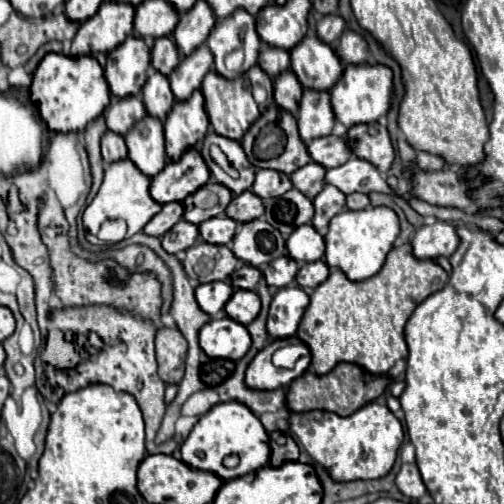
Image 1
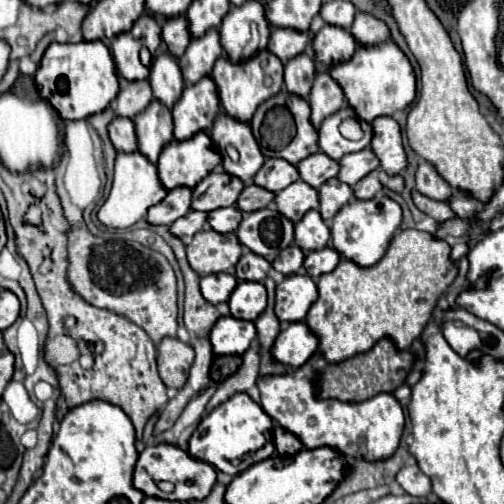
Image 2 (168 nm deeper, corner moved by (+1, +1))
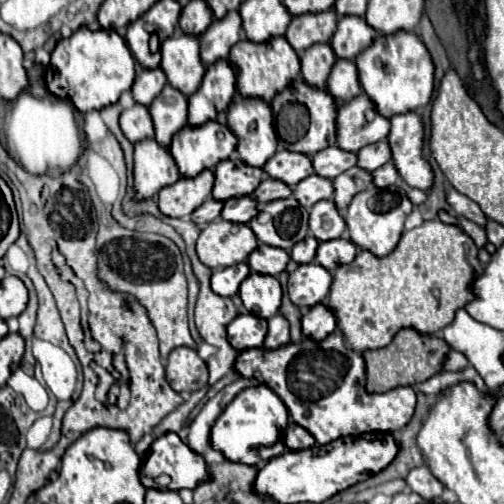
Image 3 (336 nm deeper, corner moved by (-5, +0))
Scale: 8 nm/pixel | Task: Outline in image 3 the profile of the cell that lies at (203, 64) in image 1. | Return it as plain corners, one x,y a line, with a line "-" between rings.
237,10
221,20
213,20
213,24
199,36
203,64
215,64
217,60
225,60
231,46
241,40
241,30
241,18

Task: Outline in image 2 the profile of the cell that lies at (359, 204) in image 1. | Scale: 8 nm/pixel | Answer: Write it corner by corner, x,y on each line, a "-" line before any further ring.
379,171
367,173
361,181
357,181
357,185
353,189
355,189
357,199
373,199
383,189
383,185
379,181

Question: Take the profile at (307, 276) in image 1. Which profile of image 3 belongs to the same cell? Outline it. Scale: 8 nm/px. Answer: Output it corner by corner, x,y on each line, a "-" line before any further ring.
337,238
337,240
327,240
319,244
315,262
327,270
335,270
337,266
349,264
355,258
355,254
357,254
357,248
349,240

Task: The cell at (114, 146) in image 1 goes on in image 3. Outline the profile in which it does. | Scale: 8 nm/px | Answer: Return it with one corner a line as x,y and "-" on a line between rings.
135,104
133,108
123,110
121,112
121,118
119,118
119,124
121,124
123,134
127,136
127,140
131,144
155,136
153,134
153,122
151,122
151,116
149,116
147,106

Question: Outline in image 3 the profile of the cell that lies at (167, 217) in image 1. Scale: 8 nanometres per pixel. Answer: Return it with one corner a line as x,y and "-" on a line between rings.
203,170
195,178
179,178
173,186
163,188
157,194
157,206
165,216
187,218
195,208
199,208
213,188
213,172

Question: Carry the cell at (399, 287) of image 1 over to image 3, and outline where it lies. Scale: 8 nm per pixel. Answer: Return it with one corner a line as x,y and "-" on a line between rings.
429,220
419,228
403,232
397,248
389,256
375,258
371,252
359,250
353,262
339,266
333,274
327,308
335,314
337,328
355,352
375,350
387,346
401,328
415,328
419,334
431,336
439,334
439,330
455,318
455,312
473,298
471,284
481,272
483,268
477,260
477,246
467,234
463,234
463,230
439,220

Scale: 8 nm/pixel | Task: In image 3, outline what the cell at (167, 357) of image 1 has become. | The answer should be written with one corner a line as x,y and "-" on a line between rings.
175,348
167,358
165,372
175,392
195,392
207,386
207,364
193,348

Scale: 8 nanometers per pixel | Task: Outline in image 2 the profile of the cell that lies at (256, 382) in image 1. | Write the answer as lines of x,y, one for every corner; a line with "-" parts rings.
295,321
285,327
279,337
277,345
273,347
273,357
281,363
289,363
293,367
303,365
315,351
319,349
317,335
307,327
305,321

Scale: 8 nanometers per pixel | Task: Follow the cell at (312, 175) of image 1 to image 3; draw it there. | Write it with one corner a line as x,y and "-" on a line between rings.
329,146
329,148
321,150
321,152
317,152
311,158
311,162
313,162
313,168
315,168
315,172
319,176
333,180
335,176
339,176
345,170
353,168
357,164
357,156
353,152
345,152
345,150
337,148
337,146

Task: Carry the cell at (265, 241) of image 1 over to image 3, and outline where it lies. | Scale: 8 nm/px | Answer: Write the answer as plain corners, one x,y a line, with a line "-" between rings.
283,198
259,204
259,214
249,222
249,228
263,244
291,250
307,236
307,210
293,198

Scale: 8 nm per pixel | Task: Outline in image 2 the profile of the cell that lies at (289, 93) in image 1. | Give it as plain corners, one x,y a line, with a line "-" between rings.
301,53
293,57
289,63
285,63
285,85
291,93
307,99
315,73
317,73
317,65
313,57
307,53

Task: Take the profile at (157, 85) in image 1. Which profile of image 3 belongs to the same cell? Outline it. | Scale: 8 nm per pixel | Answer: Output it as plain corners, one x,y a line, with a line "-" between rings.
175,32
161,44
161,70
167,74
167,82
175,86
183,96
191,96
205,74
205,66
199,58
199,40

